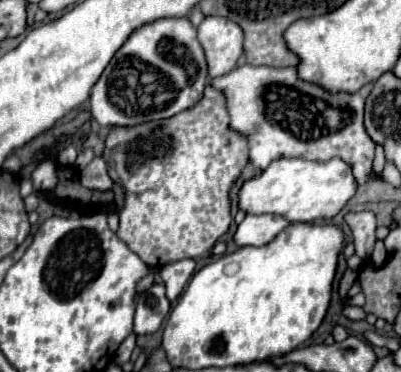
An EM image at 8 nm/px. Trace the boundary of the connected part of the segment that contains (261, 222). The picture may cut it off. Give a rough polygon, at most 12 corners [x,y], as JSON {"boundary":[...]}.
{"boundary":[[247,215],[235,243],[267,245],[289,221],[281,215]]}

